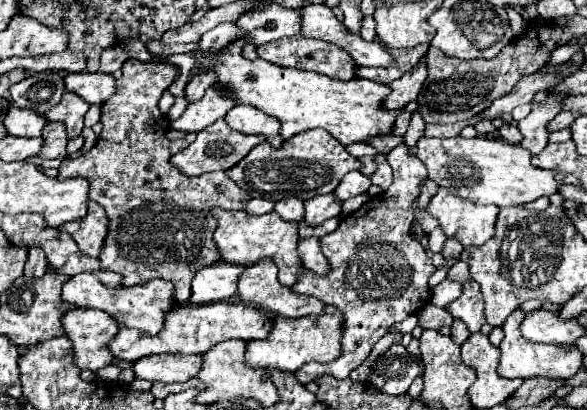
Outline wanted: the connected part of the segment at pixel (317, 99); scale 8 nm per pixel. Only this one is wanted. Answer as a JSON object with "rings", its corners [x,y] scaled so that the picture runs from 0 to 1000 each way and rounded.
{"rings":[[[392,107],[354,161],[368,171],[371,200],[385,205],[405,254],[433,254],[440,268],[470,283],[480,298],[480,337],[491,341],[528,312],[552,312],[579,351],[627,346],[641,332],[664,327],[675,283],[685,268],[654,268],[651,244],[664,229],[664,210],[641,205],[620,190],[579,200],[542,176],[494,171],[453,146],[419,146],[409,137],[416,107]]]}

